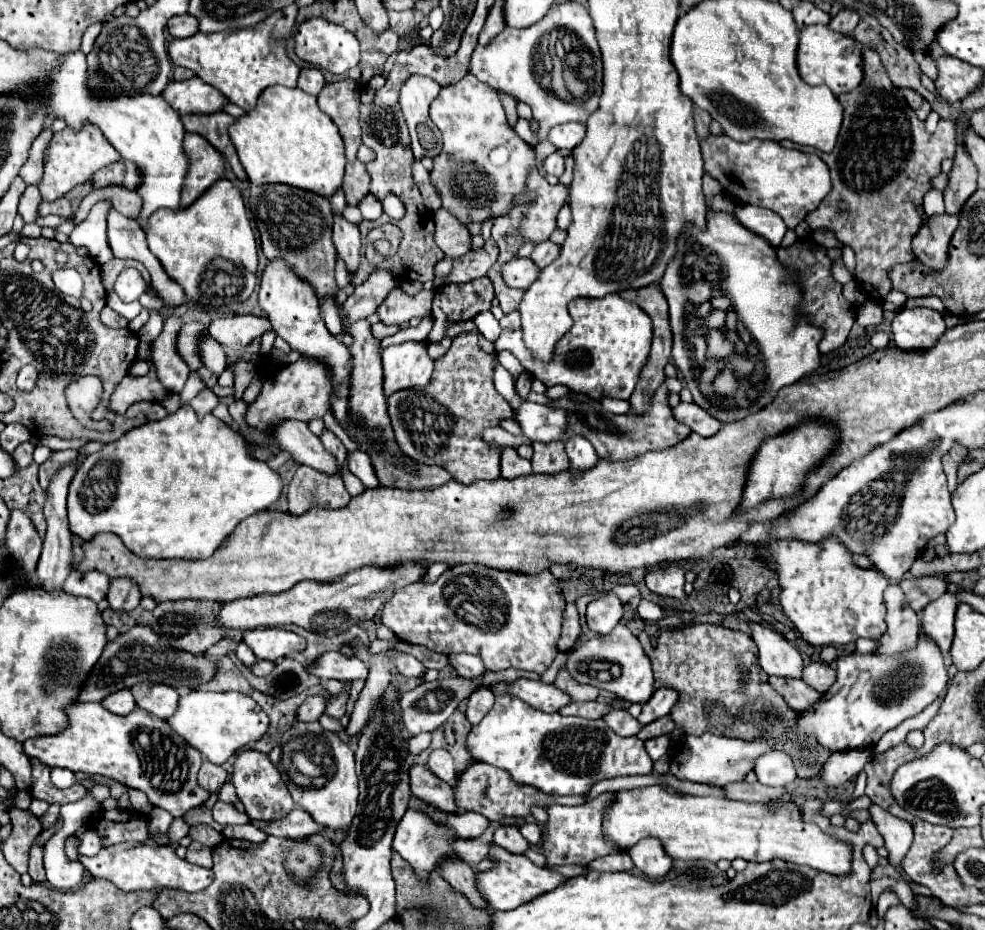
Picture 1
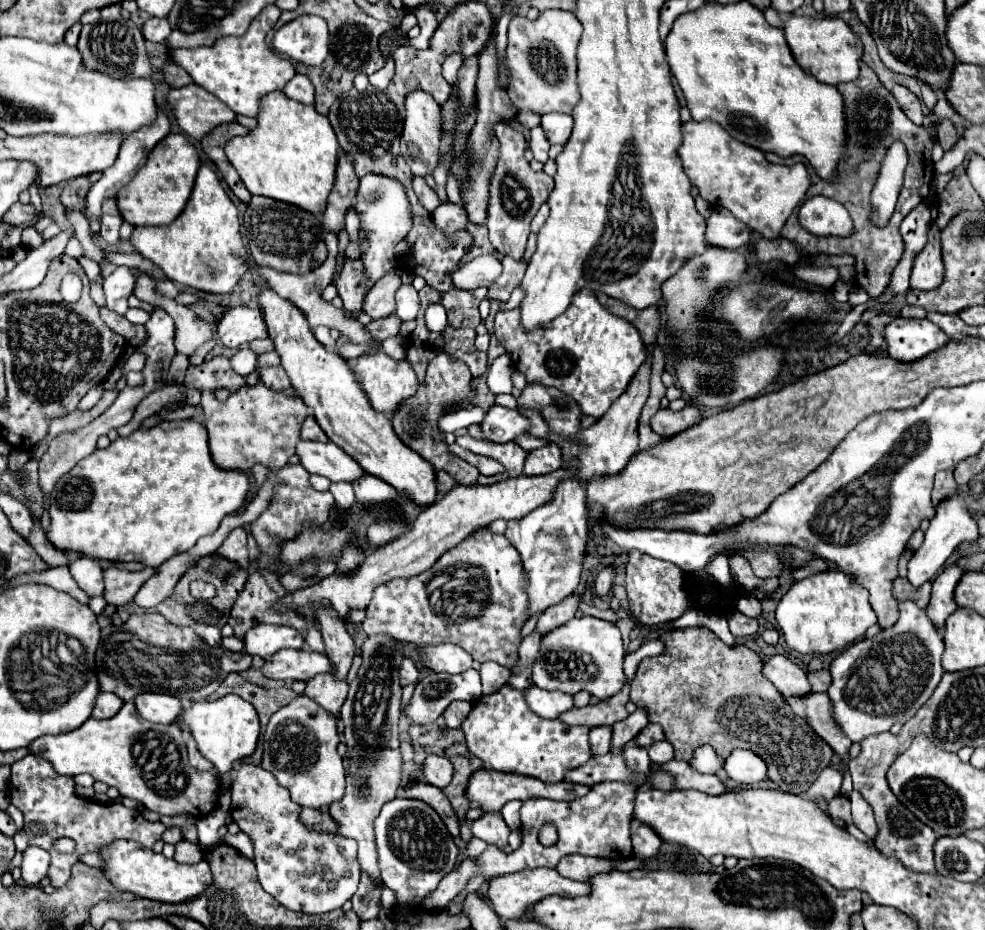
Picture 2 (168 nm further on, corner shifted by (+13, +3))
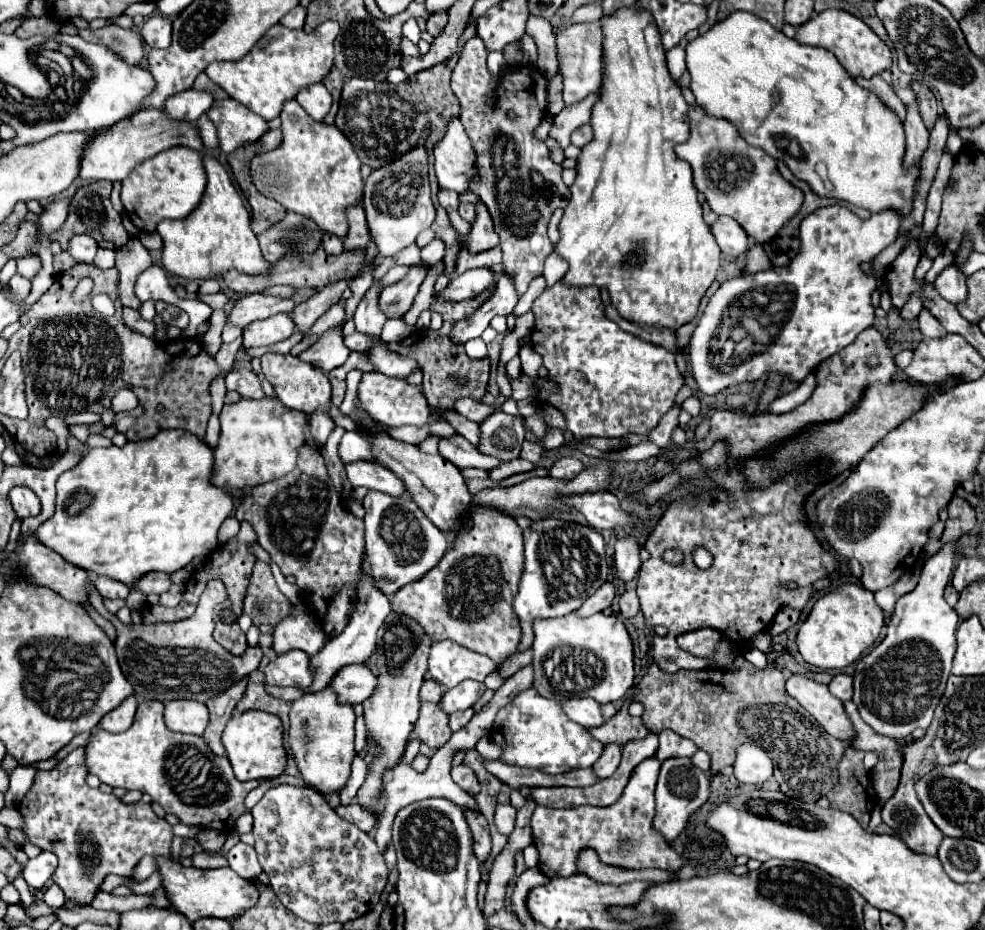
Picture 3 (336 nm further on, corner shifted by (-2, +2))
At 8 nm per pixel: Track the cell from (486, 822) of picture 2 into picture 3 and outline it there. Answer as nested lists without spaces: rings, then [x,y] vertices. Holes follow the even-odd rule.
[[[497,805],[497,811],[495,811],[495,827],[499,829],[499,833],[503,833],[505,837],[509,837],[515,829],[515,807],[513,805]]]

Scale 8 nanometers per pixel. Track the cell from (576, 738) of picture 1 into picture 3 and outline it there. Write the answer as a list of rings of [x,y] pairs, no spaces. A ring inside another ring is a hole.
[[[535,689],[519,693],[509,705],[499,709],[489,737],[501,747],[499,759],[503,763],[539,769],[549,775],[593,767],[603,751],[601,741],[595,741],[585,727],[567,719],[559,701],[545,699]]]

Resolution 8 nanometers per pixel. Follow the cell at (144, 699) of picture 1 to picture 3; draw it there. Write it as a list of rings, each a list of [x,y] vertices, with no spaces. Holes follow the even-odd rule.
[[[187,699],[167,701],[163,715],[165,715],[165,725],[169,725],[169,729],[191,735],[203,735],[203,729],[207,727],[209,721],[207,705]]]

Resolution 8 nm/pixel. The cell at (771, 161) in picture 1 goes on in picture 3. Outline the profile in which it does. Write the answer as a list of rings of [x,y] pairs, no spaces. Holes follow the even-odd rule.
[[[699,105],[689,109],[689,117],[691,137],[677,145],[675,153],[693,167],[695,187],[705,195],[717,215],[729,215],[739,221],[747,235],[751,235],[757,243],[771,241],[801,209],[803,191],[785,181],[775,159],[771,159],[763,149],[749,145],[729,121],[707,117]]]

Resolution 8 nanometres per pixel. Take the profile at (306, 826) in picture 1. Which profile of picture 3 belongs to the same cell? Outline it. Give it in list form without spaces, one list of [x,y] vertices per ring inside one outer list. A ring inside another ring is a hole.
[[[353,801],[351,805],[337,805],[335,807],[335,813],[341,817],[341,819],[345,819],[345,821],[349,821],[349,823],[353,823],[353,825],[357,825],[361,831],[365,831],[365,833],[369,833],[373,827],[375,827],[375,821],[377,821],[377,817],[371,817],[371,813],[367,813],[365,809],[359,809],[359,805]]]

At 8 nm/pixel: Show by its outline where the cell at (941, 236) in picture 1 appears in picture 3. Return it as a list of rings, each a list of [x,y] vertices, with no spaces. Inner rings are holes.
[[[955,263],[945,267],[941,275],[935,281],[935,291],[949,303],[959,303],[965,301],[967,297],[967,287],[965,287],[965,275],[957,269]]]

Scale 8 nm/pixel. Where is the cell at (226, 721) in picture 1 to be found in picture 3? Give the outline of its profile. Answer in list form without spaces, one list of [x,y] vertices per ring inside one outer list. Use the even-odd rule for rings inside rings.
[[[249,709],[241,715],[233,715],[227,721],[227,727],[223,731],[223,745],[227,751],[227,757],[233,765],[235,777],[239,781],[249,779],[271,779],[283,773],[287,765],[285,749],[283,749],[283,725],[279,717],[263,711]]]

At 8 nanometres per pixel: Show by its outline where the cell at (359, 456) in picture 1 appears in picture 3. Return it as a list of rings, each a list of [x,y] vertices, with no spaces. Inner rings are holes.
[[[369,491],[363,499],[365,515],[365,561],[367,571],[373,575],[375,585],[385,595],[393,595],[399,587],[417,581],[435,567],[449,549],[447,535],[437,529],[413,499],[393,497],[381,491]]]

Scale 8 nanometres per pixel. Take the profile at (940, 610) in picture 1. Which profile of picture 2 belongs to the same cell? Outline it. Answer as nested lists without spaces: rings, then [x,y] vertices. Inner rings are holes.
[[[952,564],[944,572],[940,572],[936,576],[936,580],[932,582],[932,598],[928,604],[928,616],[938,628],[942,628],[948,614],[952,614],[958,608],[954,602],[954,588],[962,574],[964,574],[964,570],[956,564]]]

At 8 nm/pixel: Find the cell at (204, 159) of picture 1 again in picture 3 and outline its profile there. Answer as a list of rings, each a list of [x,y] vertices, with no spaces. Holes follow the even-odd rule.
[[[179,145],[157,153],[131,171],[131,175],[123,181],[121,201],[131,223],[143,233],[153,233],[157,223],[163,219],[187,217],[195,205],[199,205],[205,193],[205,183],[207,175],[203,167],[203,155],[195,149]]]

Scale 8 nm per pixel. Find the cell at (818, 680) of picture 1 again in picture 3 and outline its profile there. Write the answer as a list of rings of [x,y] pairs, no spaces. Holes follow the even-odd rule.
[[[839,673],[833,677],[833,681],[829,683],[829,691],[839,697],[841,701],[847,701],[851,699],[853,695],[853,677],[847,675],[847,673]]]

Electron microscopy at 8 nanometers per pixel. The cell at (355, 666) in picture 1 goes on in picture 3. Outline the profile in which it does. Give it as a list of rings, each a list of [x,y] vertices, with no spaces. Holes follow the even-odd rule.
[[[293,649],[283,655],[277,655],[273,663],[265,667],[267,685],[295,685],[295,687],[311,687],[315,671],[311,669],[309,655]]]

